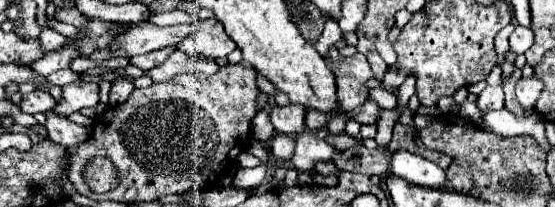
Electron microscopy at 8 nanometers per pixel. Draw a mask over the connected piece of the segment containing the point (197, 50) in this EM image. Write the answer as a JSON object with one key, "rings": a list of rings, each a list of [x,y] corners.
{"rings":[[[217,18],[197,22],[197,30],[179,44],[179,50],[185,52],[191,60],[225,58],[235,48],[235,42],[225,34],[223,24]]]}

